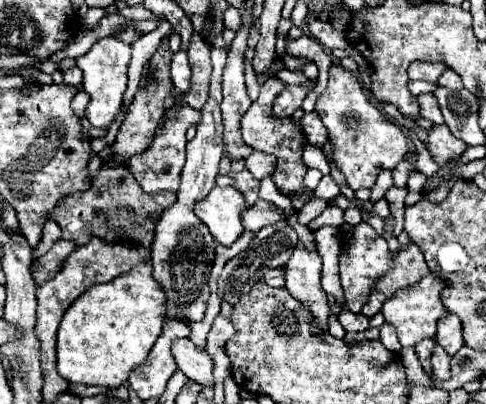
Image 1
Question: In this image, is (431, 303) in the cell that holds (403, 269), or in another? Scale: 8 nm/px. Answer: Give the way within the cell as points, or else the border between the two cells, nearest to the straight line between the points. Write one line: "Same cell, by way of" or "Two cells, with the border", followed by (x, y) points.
Two cells, with the border (381, 312), (383, 304), (388, 299), (391, 299), (400, 289), (419, 284), (429, 272)

